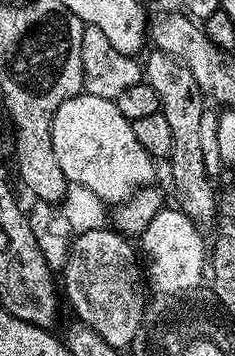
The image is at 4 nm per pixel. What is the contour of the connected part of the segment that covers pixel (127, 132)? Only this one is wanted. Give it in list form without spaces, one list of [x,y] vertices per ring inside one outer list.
[[[84,92],[68,98],[59,104],[51,132],[55,160],[59,160],[65,179],[91,189],[106,204],[128,202],[138,190],[148,187],[157,174],[155,160],[135,140],[133,124],[119,112],[112,98]]]

